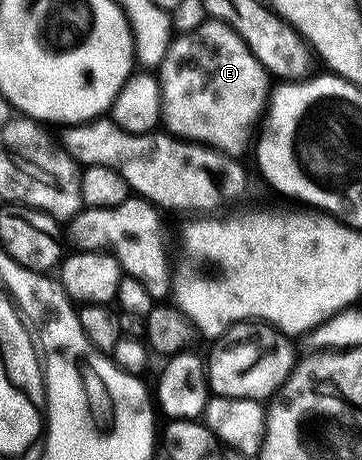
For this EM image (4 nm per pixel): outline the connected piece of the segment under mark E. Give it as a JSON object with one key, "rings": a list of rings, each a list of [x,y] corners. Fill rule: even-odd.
{"rings":[[[209,18],[195,30],[174,35],[159,79],[164,131],[234,158],[250,151],[255,129],[267,112],[271,77],[231,25]]]}

